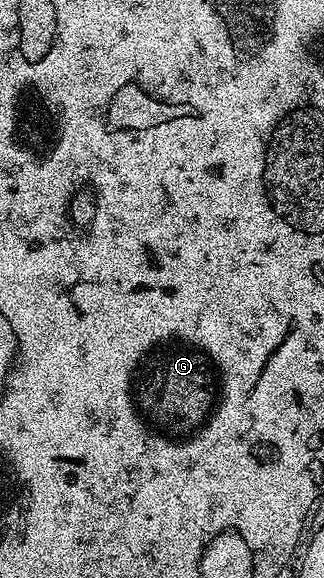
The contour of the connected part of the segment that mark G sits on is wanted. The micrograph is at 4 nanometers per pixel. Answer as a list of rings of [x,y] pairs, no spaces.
[[[171,338],[171,342],[159,342],[143,354],[143,386],[139,386],[139,390],[147,394],[147,402],[159,398],[159,406],[147,406],[151,426],[163,430],[171,442],[187,442],[187,438],[195,438],[195,434],[205,432],[207,425],[219,421],[223,406],[223,370],[219,370],[219,362],[215,362],[207,350]]]

